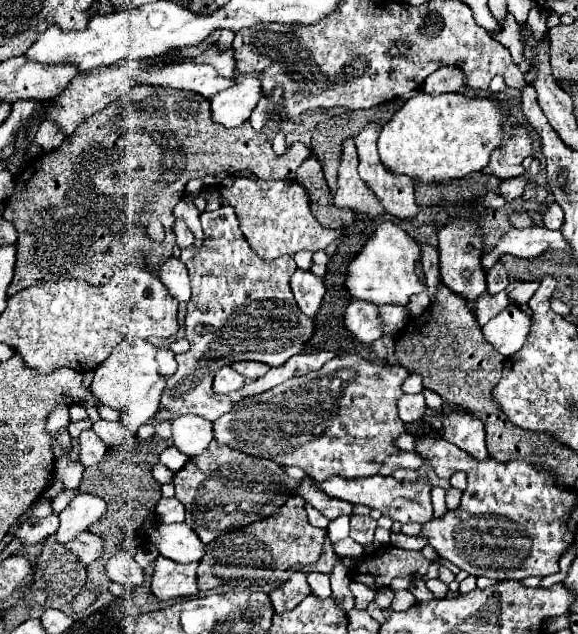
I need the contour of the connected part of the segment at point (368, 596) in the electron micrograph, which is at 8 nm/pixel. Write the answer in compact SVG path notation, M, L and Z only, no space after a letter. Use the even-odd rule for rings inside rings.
M350 583L350 589L352 589L352 593L354 593L354 597L356 597L356 609L366 609L372 601L374 601L374 591L372 589L368 589L366 585L362 585L362 583Z

